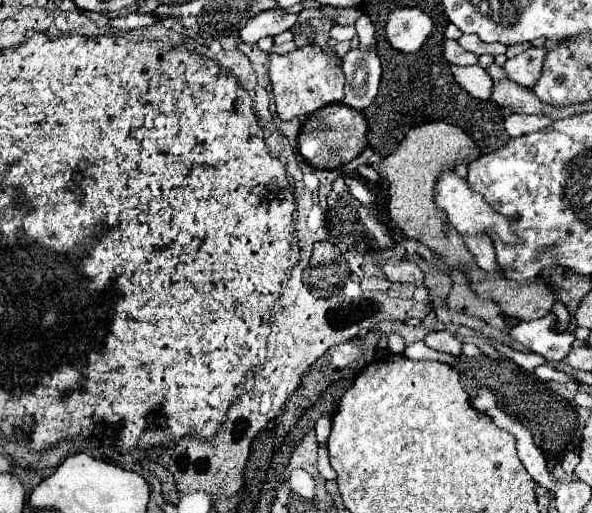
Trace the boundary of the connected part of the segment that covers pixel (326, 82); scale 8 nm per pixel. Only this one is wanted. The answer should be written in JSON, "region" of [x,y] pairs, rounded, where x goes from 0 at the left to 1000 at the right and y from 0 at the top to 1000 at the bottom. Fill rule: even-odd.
{"region":[[[517,88],[480,107],[453,103],[449,131],[463,177],[466,220],[480,236],[503,224],[527,224],[534,212],[574,201],[581,189],[581,142],[574,111],[568,111],[564,103],[551,103],[537,88]]]}

